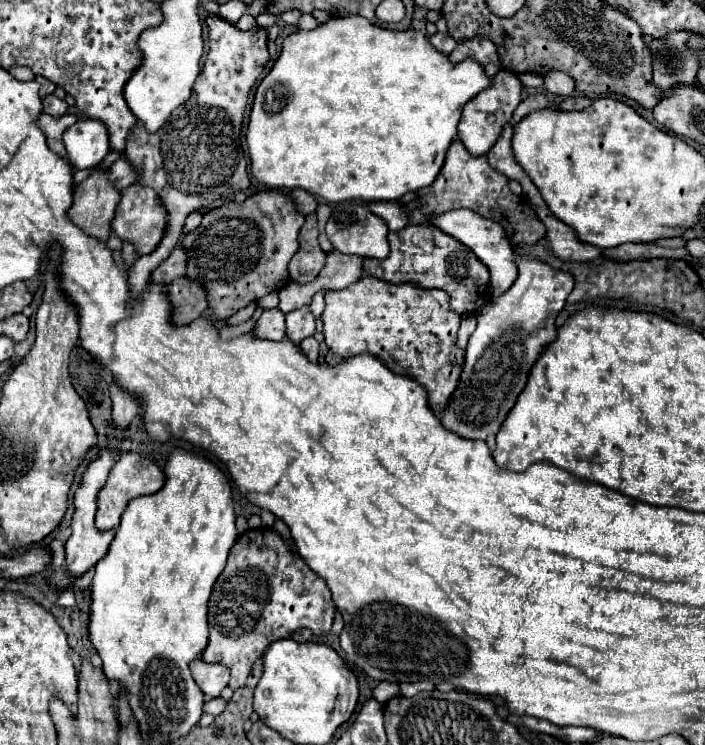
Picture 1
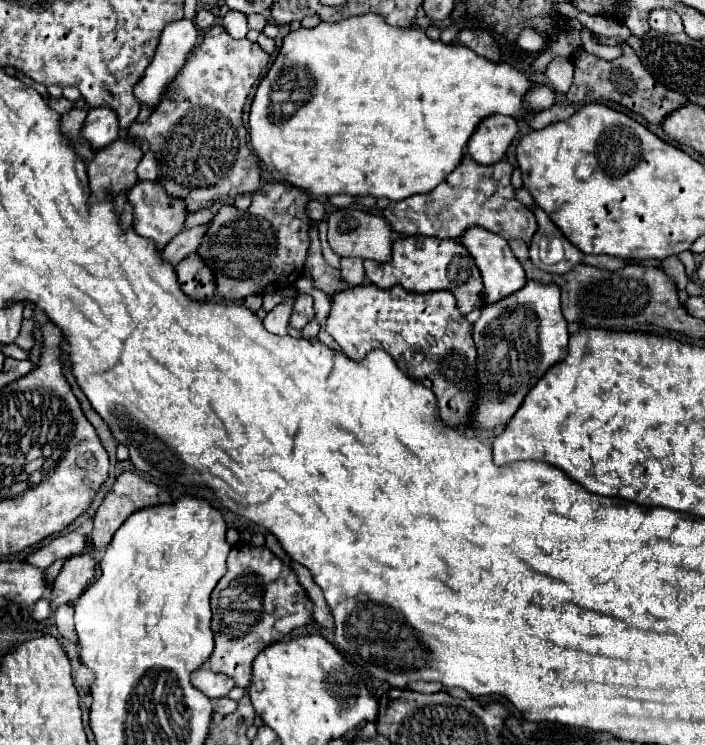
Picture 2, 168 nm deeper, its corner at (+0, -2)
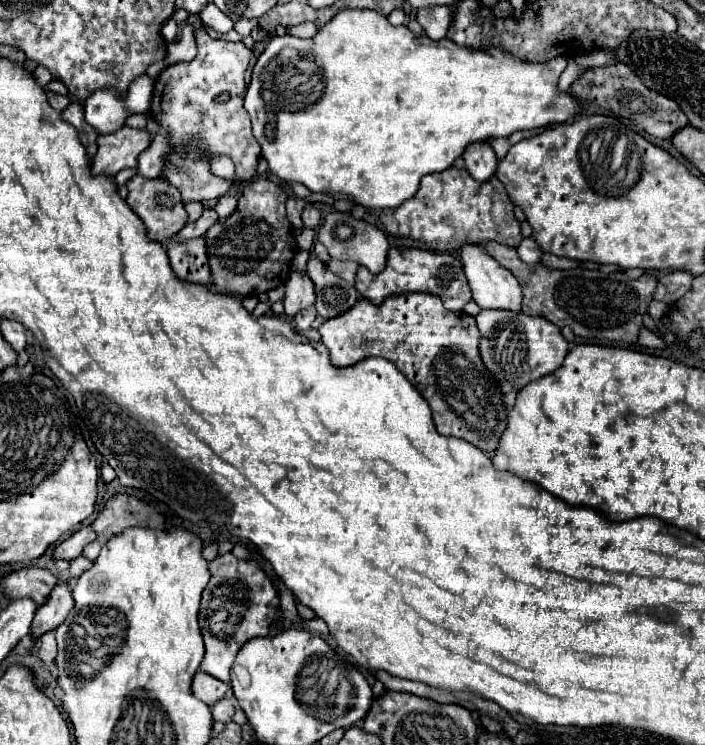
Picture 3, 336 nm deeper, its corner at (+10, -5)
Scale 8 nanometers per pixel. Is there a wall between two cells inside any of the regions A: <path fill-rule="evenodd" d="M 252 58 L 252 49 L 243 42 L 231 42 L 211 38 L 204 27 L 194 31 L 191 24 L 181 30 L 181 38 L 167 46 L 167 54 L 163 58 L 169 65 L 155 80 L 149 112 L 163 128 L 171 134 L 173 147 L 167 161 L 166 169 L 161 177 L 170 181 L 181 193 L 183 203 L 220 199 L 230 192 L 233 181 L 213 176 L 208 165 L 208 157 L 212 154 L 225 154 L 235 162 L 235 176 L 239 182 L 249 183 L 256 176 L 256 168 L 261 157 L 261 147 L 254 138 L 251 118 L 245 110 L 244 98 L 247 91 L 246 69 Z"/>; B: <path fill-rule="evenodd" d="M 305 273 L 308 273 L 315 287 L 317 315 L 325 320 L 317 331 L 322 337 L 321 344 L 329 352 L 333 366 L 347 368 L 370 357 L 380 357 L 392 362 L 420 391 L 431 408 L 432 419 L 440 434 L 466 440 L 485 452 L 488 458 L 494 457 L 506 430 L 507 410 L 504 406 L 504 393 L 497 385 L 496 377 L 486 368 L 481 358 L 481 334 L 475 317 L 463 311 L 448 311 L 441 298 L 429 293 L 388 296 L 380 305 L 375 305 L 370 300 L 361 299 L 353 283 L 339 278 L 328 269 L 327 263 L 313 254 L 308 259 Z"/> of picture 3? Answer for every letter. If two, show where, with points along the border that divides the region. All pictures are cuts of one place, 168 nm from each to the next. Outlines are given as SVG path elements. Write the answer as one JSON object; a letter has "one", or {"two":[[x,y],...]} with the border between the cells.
{"A":{"two":[[195,31],[193,36],[196,44],[196,55],[187,62],[179,61],[169,65]]},"B":{"two":[[360,298],[345,312],[325,320]]}}

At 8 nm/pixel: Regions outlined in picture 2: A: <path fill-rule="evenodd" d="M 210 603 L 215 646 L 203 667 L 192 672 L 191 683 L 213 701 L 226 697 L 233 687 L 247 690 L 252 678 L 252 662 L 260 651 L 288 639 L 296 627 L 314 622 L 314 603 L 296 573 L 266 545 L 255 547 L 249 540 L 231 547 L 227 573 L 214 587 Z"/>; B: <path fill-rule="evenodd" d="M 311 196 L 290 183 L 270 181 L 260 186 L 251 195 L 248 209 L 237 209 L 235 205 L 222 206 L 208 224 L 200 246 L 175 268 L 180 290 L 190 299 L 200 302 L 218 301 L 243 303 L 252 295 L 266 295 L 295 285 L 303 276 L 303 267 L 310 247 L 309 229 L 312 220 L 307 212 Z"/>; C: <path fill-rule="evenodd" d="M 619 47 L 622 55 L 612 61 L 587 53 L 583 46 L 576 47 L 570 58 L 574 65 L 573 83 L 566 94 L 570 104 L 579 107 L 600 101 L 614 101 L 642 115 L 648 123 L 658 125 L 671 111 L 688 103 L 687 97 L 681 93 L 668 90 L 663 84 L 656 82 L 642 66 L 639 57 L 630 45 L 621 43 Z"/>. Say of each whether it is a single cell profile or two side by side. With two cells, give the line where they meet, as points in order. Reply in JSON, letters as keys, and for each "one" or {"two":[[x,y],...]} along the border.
{"A":{"two":[[204,664],[207,668],[227,674],[234,681],[235,686]]},"B":{"two":[[196,252],[213,274],[215,282],[214,295],[216,298]]},"C":"one"}

